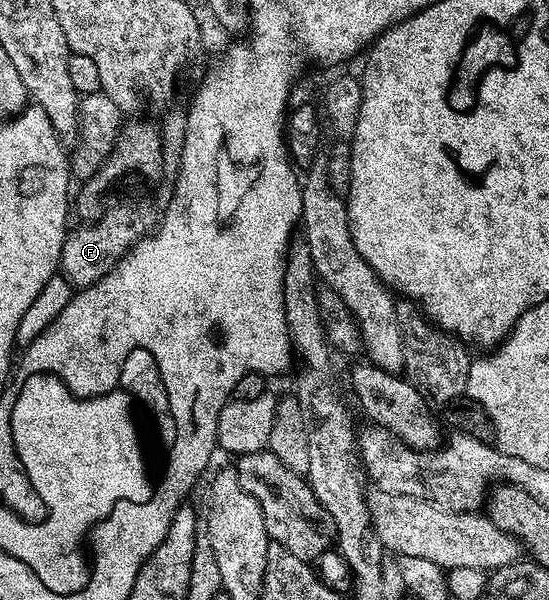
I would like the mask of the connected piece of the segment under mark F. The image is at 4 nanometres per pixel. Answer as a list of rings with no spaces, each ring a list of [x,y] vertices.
[[[158,187],[159,190],[154,196],[145,196],[142,200],[129,200],[126,204],[115,205],[114,208],[113,205],[106,207],[98,220],[82,223],[77,226],[81,228],[74,227],[66,235],[59,268],[74,289],[89,288],[102,280],[124,256],[129,255],[129,251],[144,236],[153,231],[155,221],[164,213],[165,207],[173,197],[172,187],[163,187]]]

